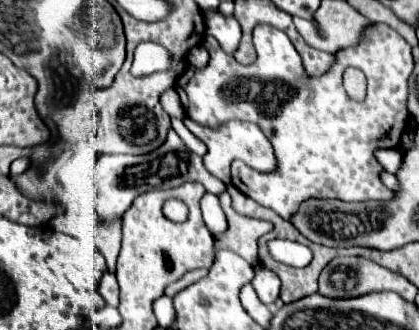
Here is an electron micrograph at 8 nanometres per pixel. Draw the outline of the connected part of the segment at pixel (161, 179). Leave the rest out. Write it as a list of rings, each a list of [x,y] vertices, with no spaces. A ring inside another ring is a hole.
[[[170,129],[166,143],[160,149],[154,149],[148,155],[100,155],[96,161],[96,213],[102,221],[116,221],[120,219],[126,209],[130,209],[132,201],[146,191],[152,189],[174,189],[184,185],[186,181],[200,181],[206,191],[220,195],[226,187],[220,183],[202,163],[202,157],[192,153],[182,139]],[[102,183],[102,185],[100,185]],[[104,187],[104,191],[102,191]]]

